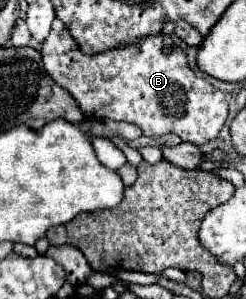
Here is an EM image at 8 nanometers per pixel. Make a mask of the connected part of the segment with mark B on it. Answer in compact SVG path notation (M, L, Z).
M54 19L52 31L42 43L40 53L50 77L70 91L88 117L134 123L146 137L176 133L182 141L194 145L204 145L216 139L226 123L228 103L224 93L214 89L188 67L184 51L170 35L148 35L132 45L86 55L78 49L78 43L72 39L64 23Z

